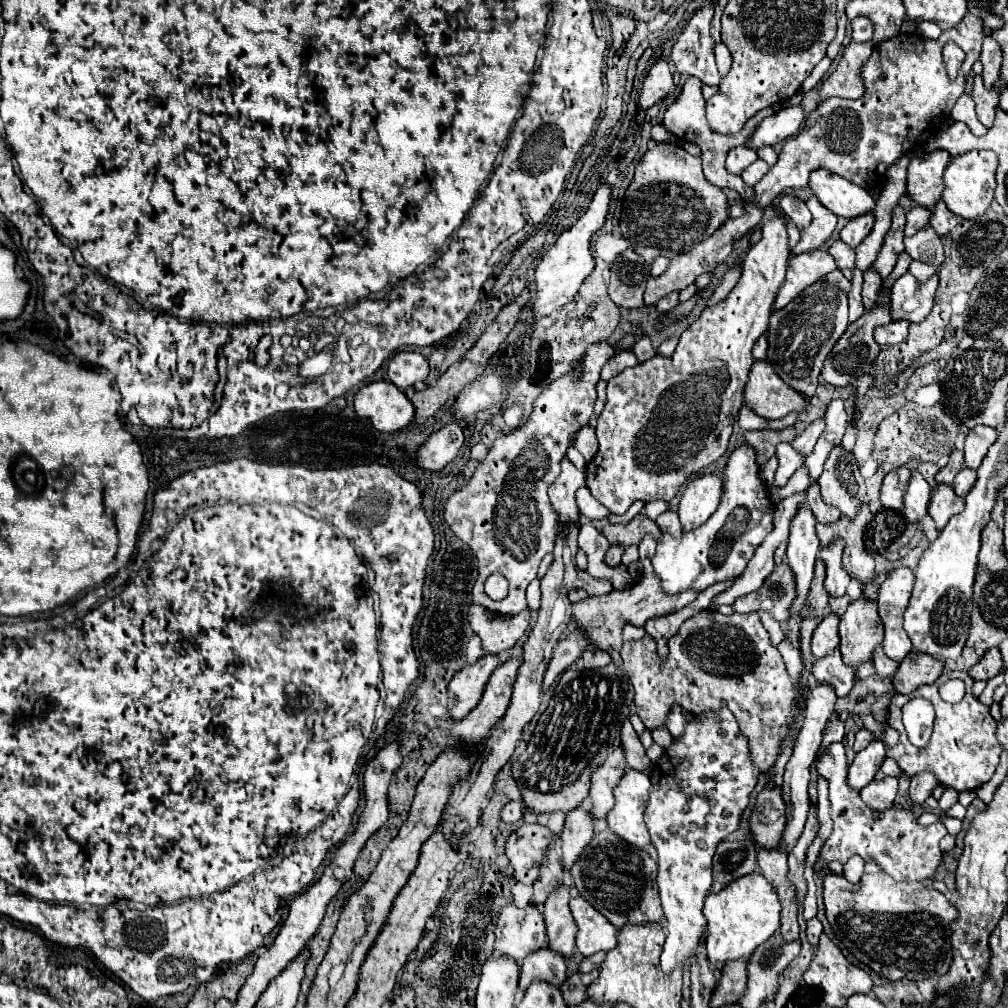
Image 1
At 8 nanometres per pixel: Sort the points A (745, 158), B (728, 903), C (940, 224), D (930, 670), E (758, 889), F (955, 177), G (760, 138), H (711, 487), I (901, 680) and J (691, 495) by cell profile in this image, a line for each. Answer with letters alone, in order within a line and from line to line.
A
B E
C
D I
F
G
H J

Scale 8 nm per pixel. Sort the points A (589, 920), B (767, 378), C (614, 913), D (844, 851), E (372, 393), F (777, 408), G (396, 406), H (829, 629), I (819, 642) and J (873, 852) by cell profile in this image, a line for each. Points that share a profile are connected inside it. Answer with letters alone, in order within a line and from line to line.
A
B F
C
D J
E G
H I

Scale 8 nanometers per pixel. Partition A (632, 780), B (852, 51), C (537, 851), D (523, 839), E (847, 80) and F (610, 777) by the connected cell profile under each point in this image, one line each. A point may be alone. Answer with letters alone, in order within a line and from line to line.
A
B E
C D
F

